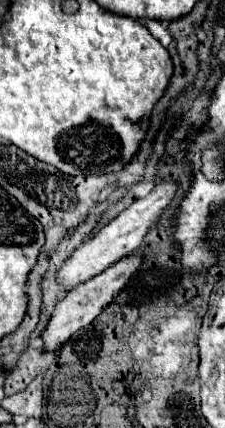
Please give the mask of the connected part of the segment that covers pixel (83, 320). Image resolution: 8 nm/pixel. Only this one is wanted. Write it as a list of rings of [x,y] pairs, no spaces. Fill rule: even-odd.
[[[129,255],[121,261],[115,263],[115,267],[109,267],[105,273],[93,277],[89,283],[83,283],[81,287],[75,287],[73,291],[69,291],[53,309],[47,327],[41,333],[41,341],[43,341],[43,351],[57,351],[59,347],[63,347],[63,343],[79,329],[87,327],[101,311],[105,305],[111,303],[111,299],[127,285],[129,277],[139,269],[143,257],[141,255]]]

